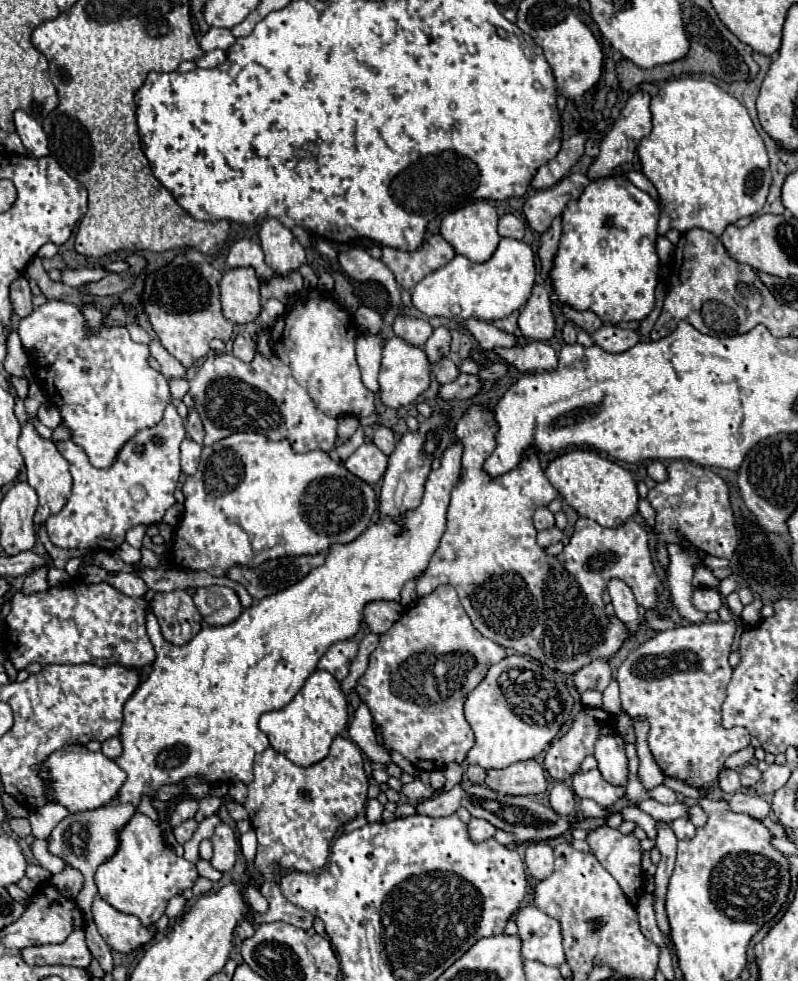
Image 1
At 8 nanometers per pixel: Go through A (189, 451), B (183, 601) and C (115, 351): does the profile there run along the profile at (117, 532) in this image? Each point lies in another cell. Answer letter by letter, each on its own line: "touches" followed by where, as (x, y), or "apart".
A: touches (179, 454)
B: apart
C: touches (123, 445)

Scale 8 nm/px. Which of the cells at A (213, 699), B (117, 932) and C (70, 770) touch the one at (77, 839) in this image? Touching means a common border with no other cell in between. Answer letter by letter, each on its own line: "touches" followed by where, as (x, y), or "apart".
A: touches (124, 803)
B: touches (91, 907)
C: touches (91, 809)

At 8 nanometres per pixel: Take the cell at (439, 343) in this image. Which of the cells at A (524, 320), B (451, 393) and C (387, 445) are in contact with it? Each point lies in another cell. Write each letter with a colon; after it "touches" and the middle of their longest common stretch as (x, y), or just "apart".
A: apart
B: apart
C: apart

